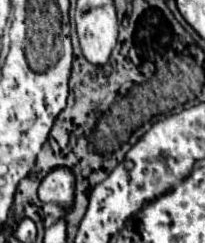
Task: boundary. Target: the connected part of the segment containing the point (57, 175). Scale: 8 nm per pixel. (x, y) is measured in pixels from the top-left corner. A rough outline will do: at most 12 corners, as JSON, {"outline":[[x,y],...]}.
{"outline":[[53,169],[39,185],[43,203],[73,203],[73,173]]}

